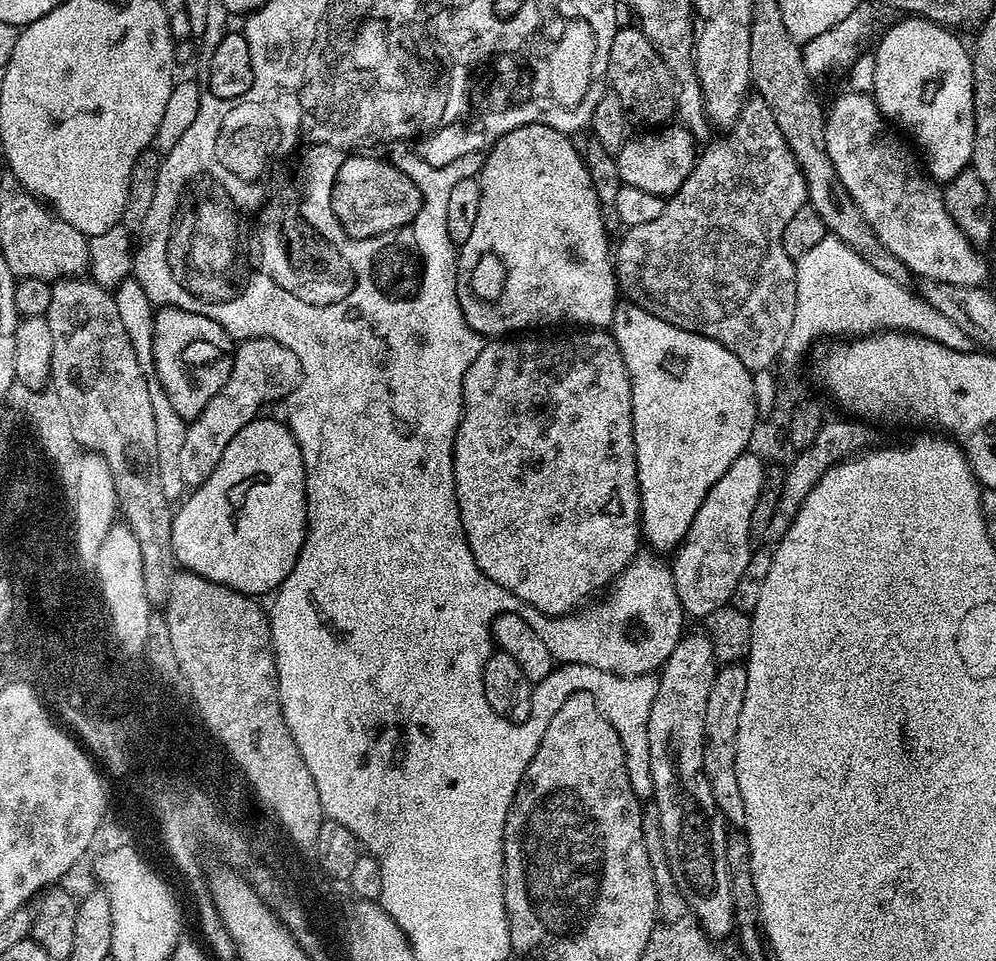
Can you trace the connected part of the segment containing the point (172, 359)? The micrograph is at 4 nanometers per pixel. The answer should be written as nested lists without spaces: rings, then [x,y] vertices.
[[[160,306],[155,309],[153,322],[153,360],[156,368],[155,379],[165,393],[181,421],[190,422],[206,410],[206,402],[214,398],[222,390],[224,383],[230,378],[234,337],[221,321],[211,318],[204,312],[191,312],[188,308],[172,308],[176,306]]]

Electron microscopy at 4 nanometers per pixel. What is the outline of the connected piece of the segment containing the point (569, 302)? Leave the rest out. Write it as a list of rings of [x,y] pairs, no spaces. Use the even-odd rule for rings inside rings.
[[[537,122],[523,124],[510,134],[506,134],[490,150],[484,167],[478,173],[482,186],[482,206],[478,210],[478,219],[474,222],[474,230],[470,230],[468,237],[458,248],[458,268],[462,273],[462,280],[468,283],[472,296],[476,300],[467,301],[465,316],[474,328],[485,338],[504,338],[509,334],[520,334],[523,328],[528,328],[532,320],[577,320],[592,330],[604,330],[611,325],[616,316],[618,301],[616,301],[616,284],[618,277],[610,259],[610,244],[608,248],[608,232],[604,229],[604,212],[601,200],[596,193],[592,175],[589,172],[582,152],[572,145],[573,137],[566,132],[551,128],[548,124]]]

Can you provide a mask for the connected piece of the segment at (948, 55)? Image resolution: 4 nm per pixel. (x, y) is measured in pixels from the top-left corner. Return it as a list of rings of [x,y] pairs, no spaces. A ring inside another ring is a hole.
[[[919,14],[900,20],[876,48],[876,103],[885,117],[897,116],[908,127],[907,135],[917,140],[928,155],[927,171],[937,181],[947,182],[973,163],[975,154],[975,92],[971,51],[955,36],[951,27]]]

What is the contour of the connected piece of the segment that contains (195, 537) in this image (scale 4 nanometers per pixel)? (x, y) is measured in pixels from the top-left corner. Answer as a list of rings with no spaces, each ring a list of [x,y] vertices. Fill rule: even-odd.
[[[257,418],[252,420],[230,441],[230,446],[222,450],[222,458],[218,458],[218,466],[214,466],[214,474],[206,478],[206,482],[199,484],[197,488],[191,489],[188,497],[181,502],[180,508],[175,509],[172,518],[172,549],[176,552],[177,565],[185,569],[200,573],[201,576],[210,577],[214,581],[230,585],[232,588],[245,592],[247,596],[263,597],[263,592],[275,593],[281,582],[294,570],[294,562],[298,562],[301,552],[304,551],[304,539],[308,533],[308,478],[304,474],[304,459],[300,444],[296,440],[296,435],[283,419],[264,420]]]

